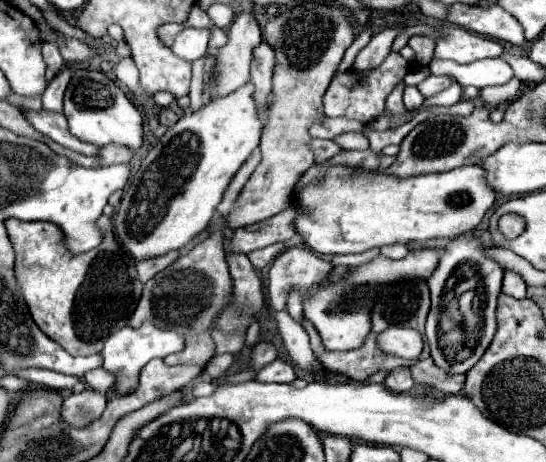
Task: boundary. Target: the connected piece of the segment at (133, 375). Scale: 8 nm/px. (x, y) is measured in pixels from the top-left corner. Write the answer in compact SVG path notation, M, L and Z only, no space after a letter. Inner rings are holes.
M143 322L139 328L125 326L117 330L115 334L109 334L105 338L105 346L99 352L103 356L103 368L115 376L115 394L129 394L134 392L139 384L139 370L141 364L147 364L153 358L165 358L169 354L181 352L185 346L185 338L175 330L163 330L153 326L153 322Z

